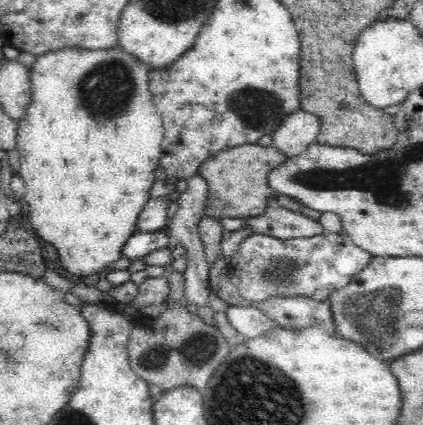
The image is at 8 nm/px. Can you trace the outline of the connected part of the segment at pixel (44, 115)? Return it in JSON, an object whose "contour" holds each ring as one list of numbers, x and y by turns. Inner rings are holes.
{"contour":[[71,46,69,48,61,48,61,50,53,50,47,52,47,54,43,54,36,58,36,61,33,63,33,67,30,68,30,79,31,79,31,93,32,98,30,99,30,104,27,106,26,116,22,118,22,120,18,123,17,128,17,137,16,137,16,149,20,154,20,163,21,167,19,168,18,176,23,179,25,185,25,194,22,200,29,206,29,222,31,222,33,229,35,229,35,234,37,238,46,242,47,245,51,244,53,247,57,249,57,254,59,254,59,262,61,262,61,266,63,270,67,272,67,274,71,274,71,276,77,276,77,278,89,278,89,276,93,276,93,274,99,274,102,270,105,270,107,266,109,266,115,260,119,260,121,258,121,248,127,243,127,240,136,233,137,226,137,216,145,204,147,204,148,200,151,197,151,187,155,182,155,171,160,167,160,159,161,159,161,144,164,138,164,129,161,115,157,113,157,107,155,107,155,103,153,103,153,95,151,95,151,91,149,90,149,77,148,77,148,67,139,62,134,56,127,54,121,48,116,46,116,50,111,50,113,52,113,60,110,64,105,65,105,60,103,58,99,58,99,52,103,52,102,49,97,50,97,52,89,52,86,48,77,48,76,46]]}

